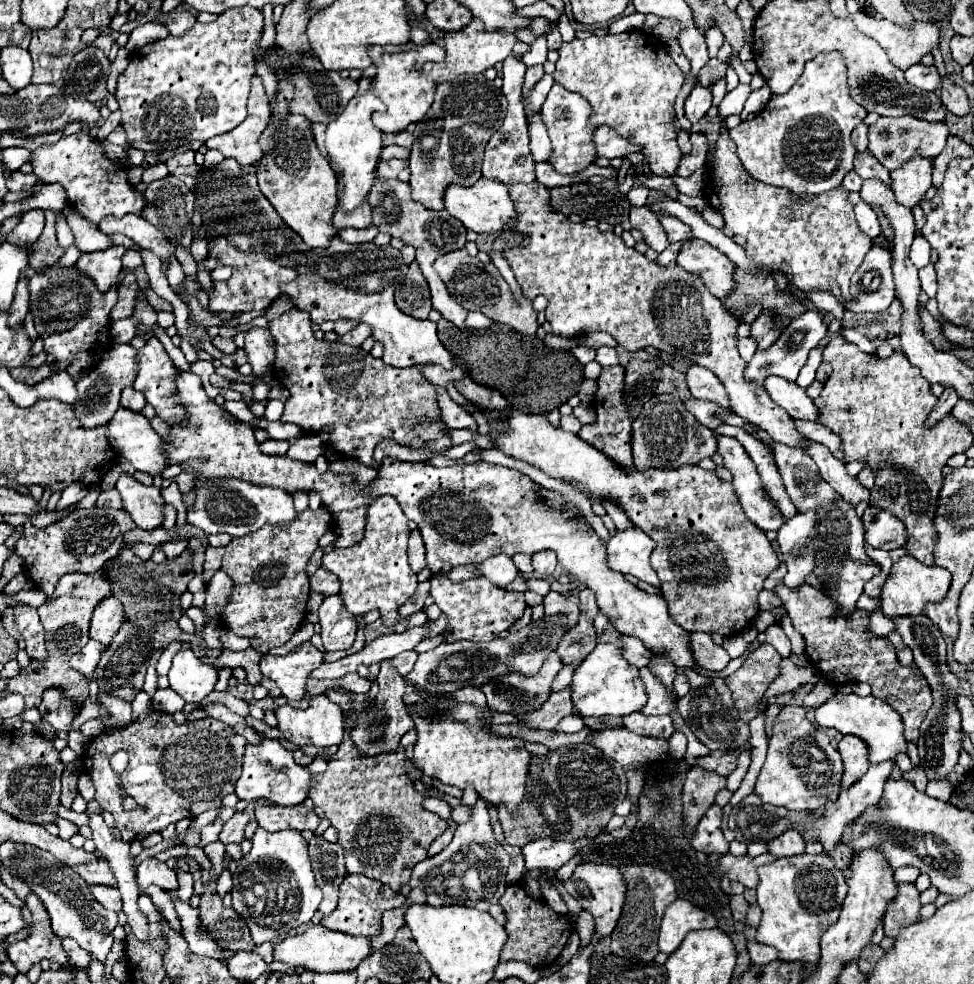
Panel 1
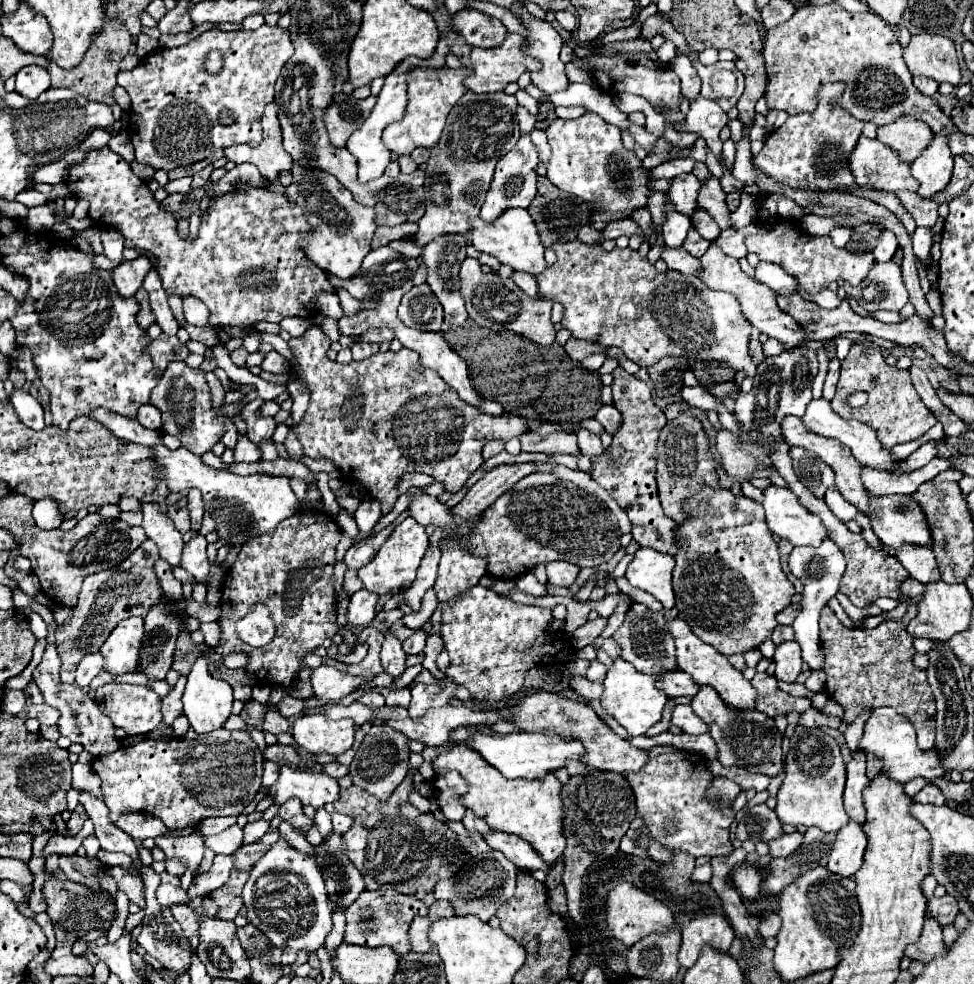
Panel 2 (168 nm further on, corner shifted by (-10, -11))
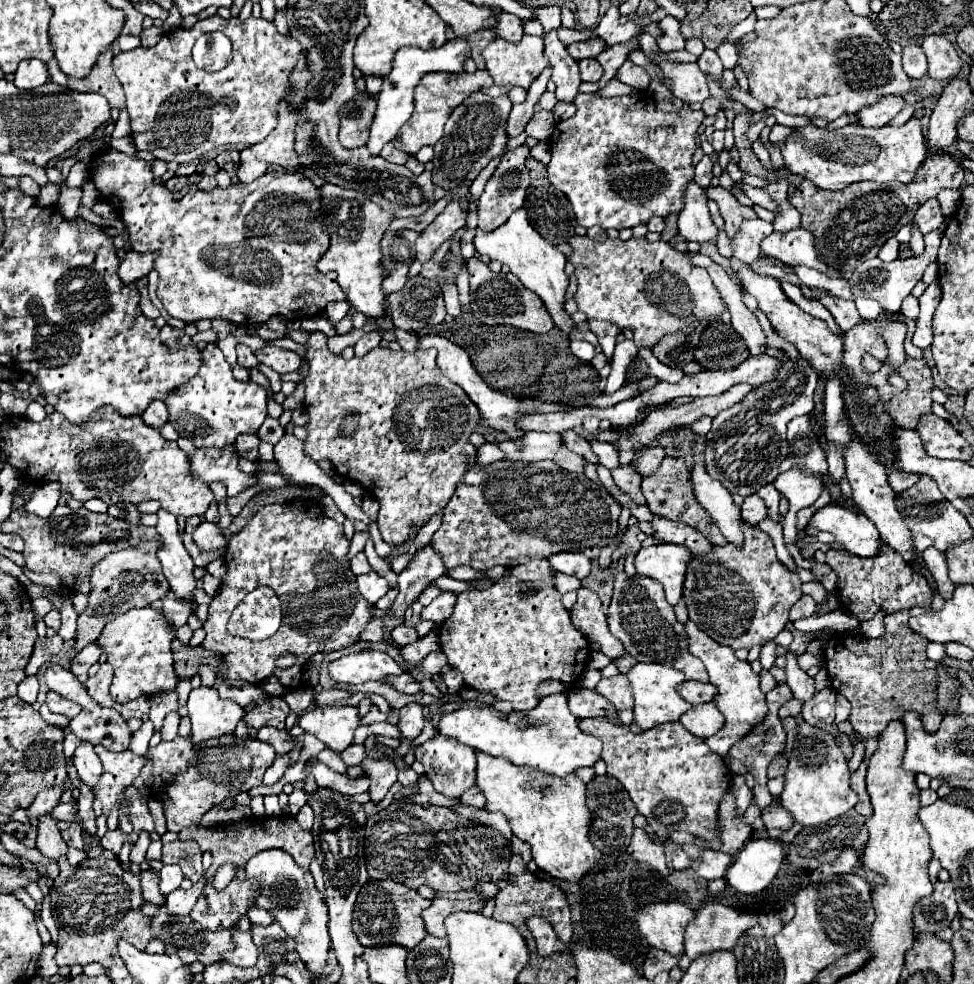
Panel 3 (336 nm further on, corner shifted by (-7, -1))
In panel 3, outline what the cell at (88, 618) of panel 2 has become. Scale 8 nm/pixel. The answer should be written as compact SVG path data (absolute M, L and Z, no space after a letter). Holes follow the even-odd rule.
M144 541L136 547L108 553L102 561L98 561L92 567L92 575L90 575L92 587L88 593L88 605L78 615L78 635L74 639L76 645L68 651L68 659L76 657L76 653L80 653L80 649L86 647L86 643L98 639L104 625L116 619L120 613L126 613L132 607L148 607L152 601L166 595L168 581L162 575L160 561L156 557L158 547L160 547L158 541Z

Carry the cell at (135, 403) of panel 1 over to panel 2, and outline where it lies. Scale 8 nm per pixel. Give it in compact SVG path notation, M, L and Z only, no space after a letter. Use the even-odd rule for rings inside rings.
M147 403L143 407L139 407L139 413L137 413L137 421L145 427L145 429L161 429L161 411Z

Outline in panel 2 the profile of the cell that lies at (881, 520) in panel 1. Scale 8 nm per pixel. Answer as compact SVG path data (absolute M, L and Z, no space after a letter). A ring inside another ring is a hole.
M903 545L891 551L897 561L911 573L913 579L921 581L921 583L937 583L941 581L939 569L937 569L937 561L935 555L929 547L915 547L915 545Z

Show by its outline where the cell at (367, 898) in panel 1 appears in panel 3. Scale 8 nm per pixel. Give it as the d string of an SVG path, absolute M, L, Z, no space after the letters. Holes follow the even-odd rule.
M370 879L358 893L354 911L352 911L352 931L358 941L366 947L372 945L402 945L414 949L424 937L424 923L420 913L430 905L428 899L422 899L418 891L400 885L396 881L374 881Z

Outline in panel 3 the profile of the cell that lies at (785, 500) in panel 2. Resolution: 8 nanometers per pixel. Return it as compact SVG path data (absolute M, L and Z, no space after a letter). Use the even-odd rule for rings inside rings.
M834 503L816 509L806 527L832 533L836 543L860 557L872 557L872 553L876 553L876 545L880 543L880 535L868 517Z

